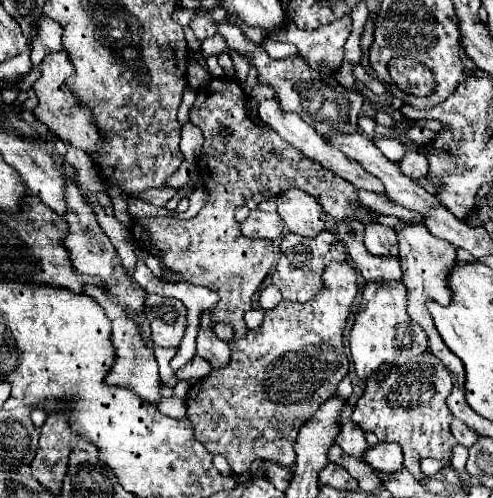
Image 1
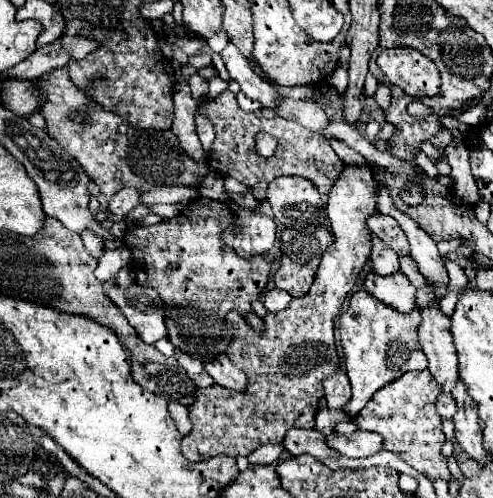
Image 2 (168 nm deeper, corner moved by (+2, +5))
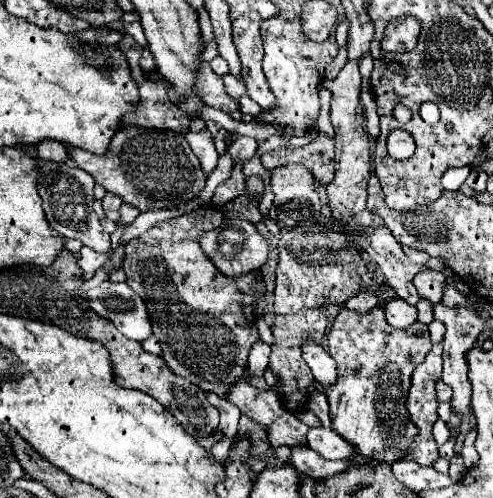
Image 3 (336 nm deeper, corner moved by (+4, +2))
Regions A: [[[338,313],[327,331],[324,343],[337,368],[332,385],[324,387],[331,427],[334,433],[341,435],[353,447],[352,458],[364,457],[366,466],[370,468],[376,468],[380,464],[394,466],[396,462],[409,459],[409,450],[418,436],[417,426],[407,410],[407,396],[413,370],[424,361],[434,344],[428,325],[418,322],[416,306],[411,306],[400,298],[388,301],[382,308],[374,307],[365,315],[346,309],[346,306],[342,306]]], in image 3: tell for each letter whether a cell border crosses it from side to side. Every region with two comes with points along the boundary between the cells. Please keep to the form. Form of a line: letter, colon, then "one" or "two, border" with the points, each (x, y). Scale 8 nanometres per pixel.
A: two, border (382, 308), (386, 321), (395, 328), (406, 329), (411, 324), (417, 322)

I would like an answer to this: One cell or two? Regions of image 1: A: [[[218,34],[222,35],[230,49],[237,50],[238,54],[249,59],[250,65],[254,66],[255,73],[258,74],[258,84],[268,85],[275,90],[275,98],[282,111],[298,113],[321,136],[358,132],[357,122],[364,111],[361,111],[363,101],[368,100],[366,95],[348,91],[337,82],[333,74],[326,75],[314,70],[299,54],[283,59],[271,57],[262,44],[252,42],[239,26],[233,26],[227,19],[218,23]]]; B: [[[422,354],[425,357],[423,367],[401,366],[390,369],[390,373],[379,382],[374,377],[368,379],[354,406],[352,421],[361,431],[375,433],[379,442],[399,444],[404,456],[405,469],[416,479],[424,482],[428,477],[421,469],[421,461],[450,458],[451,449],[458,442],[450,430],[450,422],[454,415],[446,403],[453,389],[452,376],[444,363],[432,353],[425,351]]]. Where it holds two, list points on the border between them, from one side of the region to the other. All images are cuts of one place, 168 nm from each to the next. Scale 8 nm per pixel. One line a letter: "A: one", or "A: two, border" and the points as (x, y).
A: one
B: one

